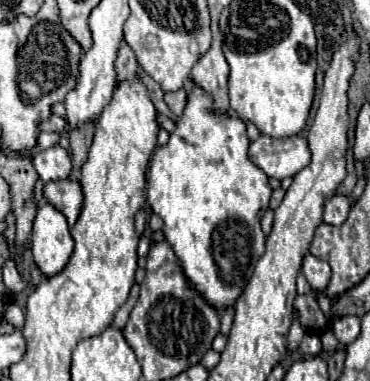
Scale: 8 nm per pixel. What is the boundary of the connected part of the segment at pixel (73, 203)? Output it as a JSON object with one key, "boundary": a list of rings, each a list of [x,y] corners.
{"boundary":[[[74,176],[68,180],[48,182],[44,186],[44,198],[66,216],[70,226],[78,220],[82,210],[82,188]]]}

